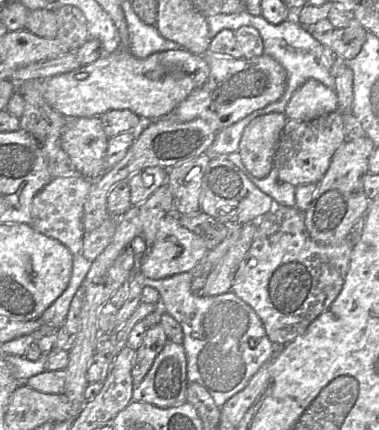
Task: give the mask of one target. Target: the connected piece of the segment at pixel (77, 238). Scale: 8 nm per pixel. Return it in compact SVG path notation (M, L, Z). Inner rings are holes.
M78 173L53 178L46 186L43 187L42 190L40 190L34 196L32 200L31 226L39 233L62 243L73 255L82 254L83 237L85 234L82 222L84 215L84 203L91 189L92 182L92 180L83 177Z

